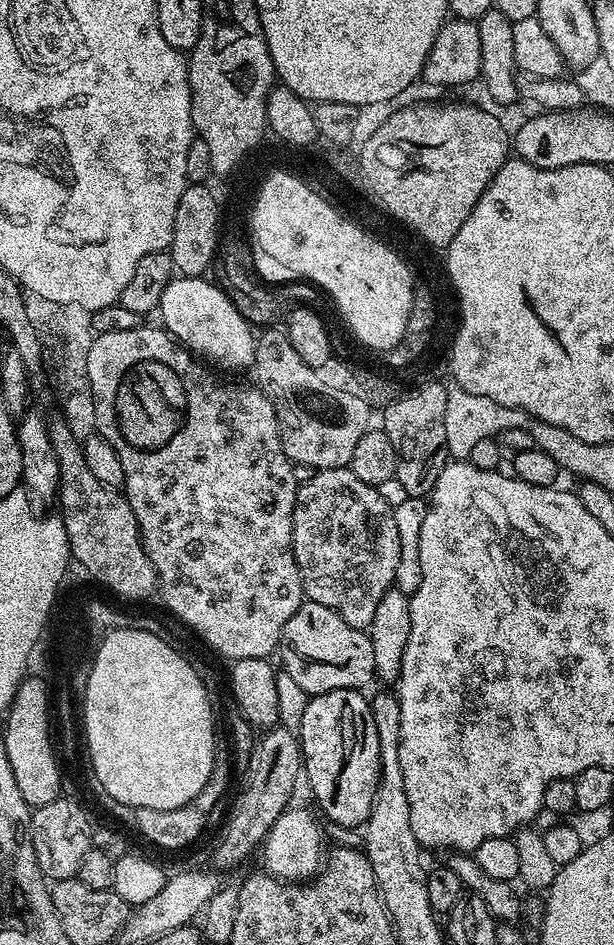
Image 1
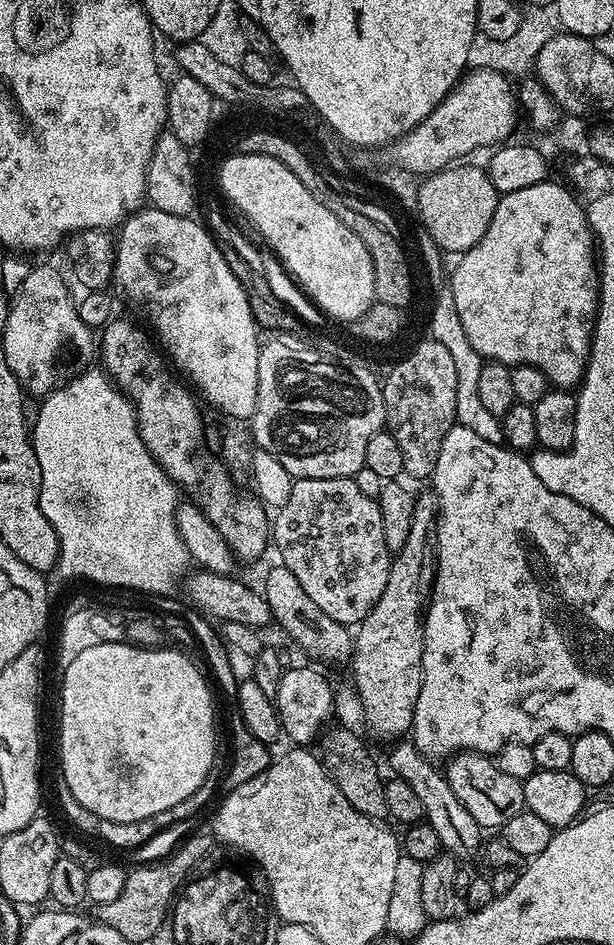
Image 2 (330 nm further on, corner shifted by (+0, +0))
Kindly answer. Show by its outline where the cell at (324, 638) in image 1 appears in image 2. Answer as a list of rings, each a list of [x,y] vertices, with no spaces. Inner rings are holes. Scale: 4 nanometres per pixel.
[[[283,566],[272,568],[264,576],[262,591],[266,602],[272,610],[272,617],[275,623],[284,627],[284,632],[305,652],[308,656],[313,656],[321,665],[340,664],[349,659],[352,654],[354,636],[351,631],[347,632],[339,624],[337,617],[333,613],[320,609],[319,606],[302,590],[298,583],[298,578],[290,574],[290,570]]]

